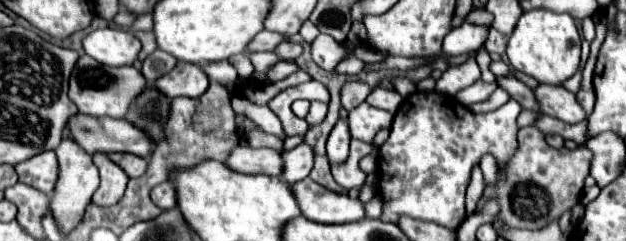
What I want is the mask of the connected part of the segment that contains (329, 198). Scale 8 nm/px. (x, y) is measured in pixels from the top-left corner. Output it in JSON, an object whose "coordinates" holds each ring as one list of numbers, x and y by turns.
{"coordinates":[[311,178,297,182,293,188,307,220,321,224,347,224,365,218,365,204,359,198,331,192]]}

